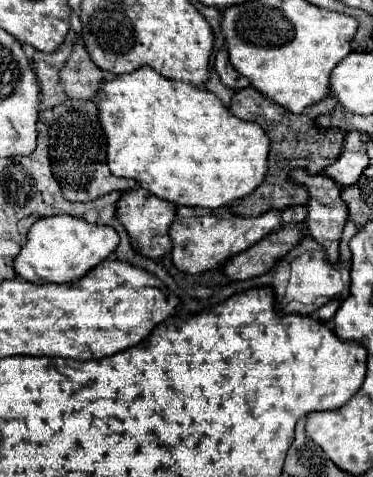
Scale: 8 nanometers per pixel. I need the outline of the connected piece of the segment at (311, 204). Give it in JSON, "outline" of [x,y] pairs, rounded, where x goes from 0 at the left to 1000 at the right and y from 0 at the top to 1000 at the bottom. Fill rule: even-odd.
{"outline":[[[855,365],[855,390],[828,394],[828,423],[823,423],[823,457],[818,457],[818,482],[823,491],[850,503],[877,532],[882,549],[903,549],[909,541],[909,499],[920,486],[920,474],[930,465],[930,432],[914,419],[914,394],[887,373]]]}

